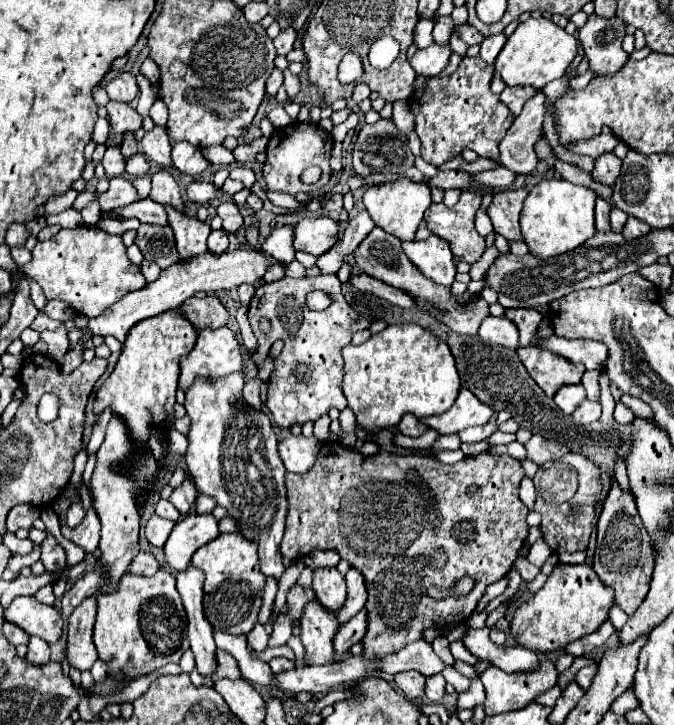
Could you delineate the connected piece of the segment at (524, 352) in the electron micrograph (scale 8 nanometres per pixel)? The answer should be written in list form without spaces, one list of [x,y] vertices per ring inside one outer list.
[[[522,347],[516,353],[528,369],[530,377],[542,387],[542,391],[550,399],[556,395],[556,389],[560,389],[560,385],[580,383],[582,373],[586,371],[584,365],[570,363],[568,359],[540,347]]]

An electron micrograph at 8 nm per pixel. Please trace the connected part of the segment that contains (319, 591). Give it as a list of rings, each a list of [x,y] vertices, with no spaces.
[[[336,567],[314,569],[312,589],[316,591],[318,601],[328,609],[340,609],[346,601],[346,579]]]

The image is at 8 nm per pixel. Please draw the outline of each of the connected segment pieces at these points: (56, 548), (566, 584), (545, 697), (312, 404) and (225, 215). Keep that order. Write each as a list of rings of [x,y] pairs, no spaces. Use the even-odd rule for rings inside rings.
[[[46,533],[46,539],[42,541],[40,549],[42,549],[40,561],[44,563],[44,567],[46,567],[48,571],[64,569],[64,565],[66,565],[66,553],[64,553],[64,549],[58,545],[58,541],[56,541],[56,537],[54,537],[52,533]]]
[[[558,563],[548,575],[544,587],[524,601],[510,623],[510,633],[518,645],[538,651],[552,653],[564,649],[570,641],[576,641],[600,627],[608,619],[608,609],[614,603],[614,593],[606,587],[590,565],[564,565]]]
[[[554,685],[550,691],[546,691],[546,693],[542,693],[540,697],[536,697],[536,701],[538,703],[542,703],[542,705],[546,705],[546,707],[554,707],[554,703],[556,703],[556,699],[560,697],[560,687],[558,685]]]
[[[320,275],[314,279],[302,277],[302,279],[290,279],[284,277],[274,283],[264,283],[256,289],[256,295],[250,301],[248,309],[248,321],[252,325],[252,331],[258,335],[258,349],[250,353],[250,359],[260,369],[268,357],[268,351],[262,347],[270,347],[276,339],[284,339],[282,353],[274,359],[274,371],[270,373],[270,379],[266,381],[268,387],[268,399],[266,407],[276,421],[278,427],[290,429],[292,425],[306,421],[316,421],[320,415],[326,415],[330,407],[338,407],[340,411],[346,409],[346,397],[342,393],[342,349],[350,343],[352,333],[364,331],[370,327],[370,321],[360,317],[362,321],[356,325],[356,311],[346,303],[338,277],[332,275]],[[314,289],[328,291],[332,295],[332,305],[324,311],[310,311],[306,307],[306,295]],[[260,317],[270,319],[272,327],[276,327],[276,333],[262,335],[258,331]]]
[[[232,201],[218,205],[216,213],[218,213],[218,217],[222,219],[222,227],[224,227],[228,233],[236,233],[236,231],[242,227],[242,223],[244,223],[238,207],[236,207]]]

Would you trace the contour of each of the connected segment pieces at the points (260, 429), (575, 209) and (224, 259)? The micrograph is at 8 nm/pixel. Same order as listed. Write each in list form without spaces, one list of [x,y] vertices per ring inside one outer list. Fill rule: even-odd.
[[[196,379],[186,391],[186,411],[192,419],[188,433],[186,465],[200,493],[216,499],[236,521],[238,533],[258,545],[260,571],[280,579],[284,573],[280,541],[286,519],[284,465],[276,449],[276,435],[266,413],[252,409],[242,399],[244,379]],[[216,399],[224,399],[224,411],[216,411]]]
[[[544,179],[534,185],[524,201],[524,211],[520,215],[522,235],[532,255],[548,259],[554,255],[562,255],[580,247],[588,237],[592,237],[594,229],[594,207],[596,193],[590,187],[574,185],[566,179]]]
[[[236,249],[236,251],[226,251],[222,255],[214,253],[204,253],[200,257],[192,257],[192,261],[184,261],[184,265],[176,263],[170,265],[168,269],[162,269],[160,277],[152,283],[148,283],[140,291],[128,293],[128,297],[120,299],[116,305],[108,307],[100,317],[90,319],[88,327],[94,335],[114,335],[118,341],[124,341],[128,331],[142,319],[160,315],[168,309],[180,307],[188,297],[192,297],[198,291],[220,291],[220,289],[234,289],[242,283],[250,283],[258,287],[264,283],[264,273],[268,267],[268,261],[272,257],[266,253],[258,253],[254,249]]]

